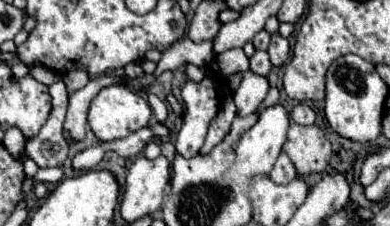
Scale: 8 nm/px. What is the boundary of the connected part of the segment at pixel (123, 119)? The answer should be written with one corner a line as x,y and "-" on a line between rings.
107,86
93,98
87,118
93,134
101,142
111,142
111,140
127,138
131,132
145,128
151,118
151,108
149,108
149,102
139,92
125,86

